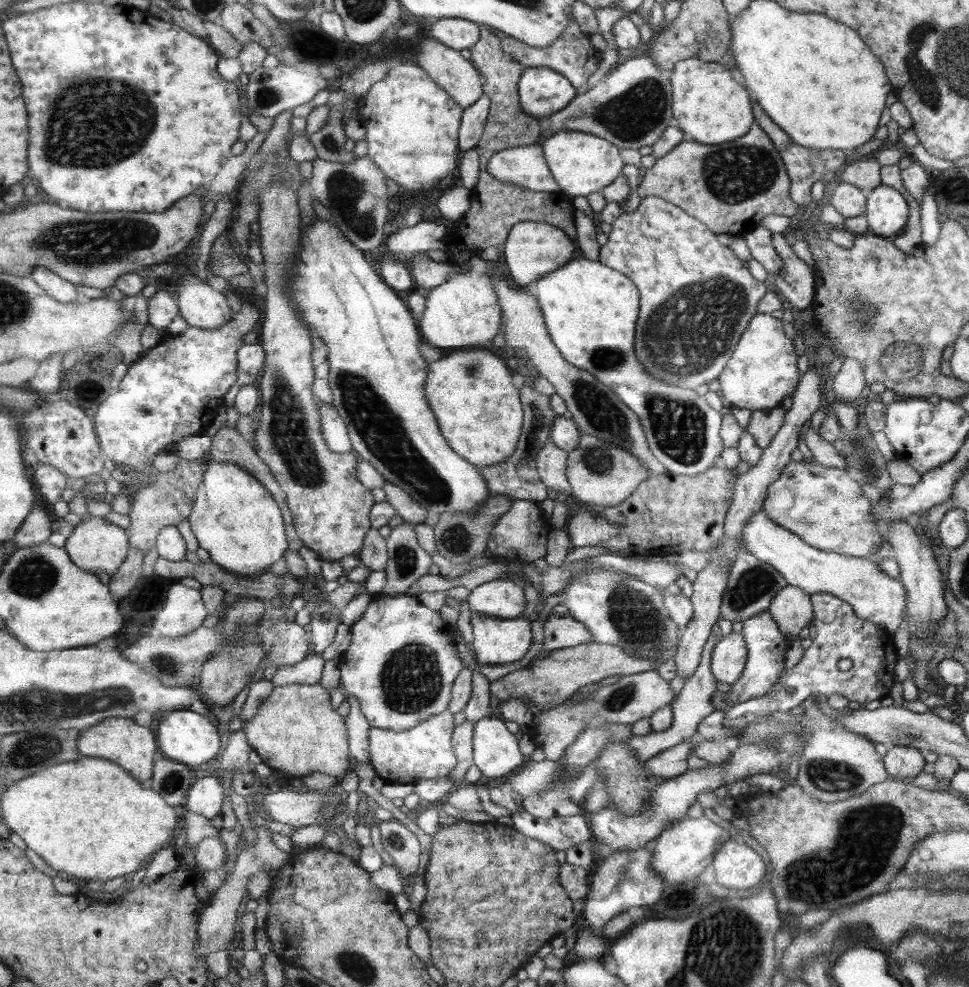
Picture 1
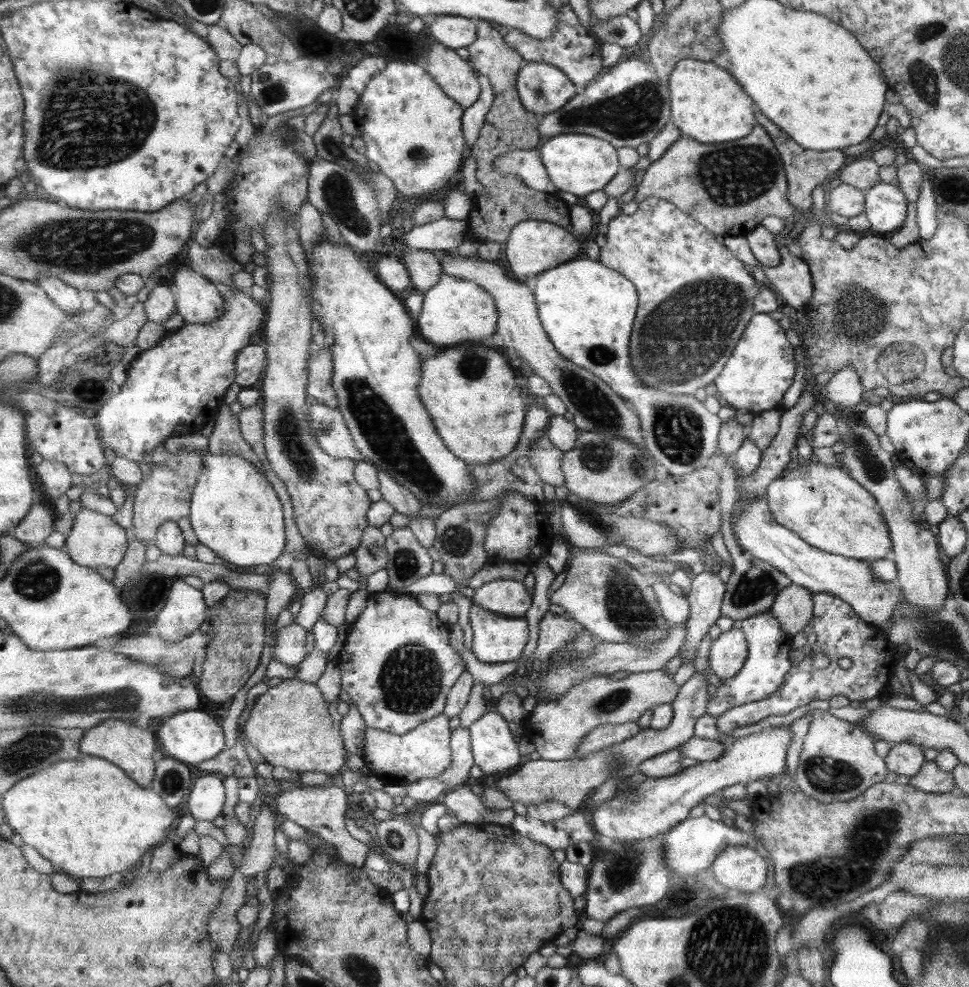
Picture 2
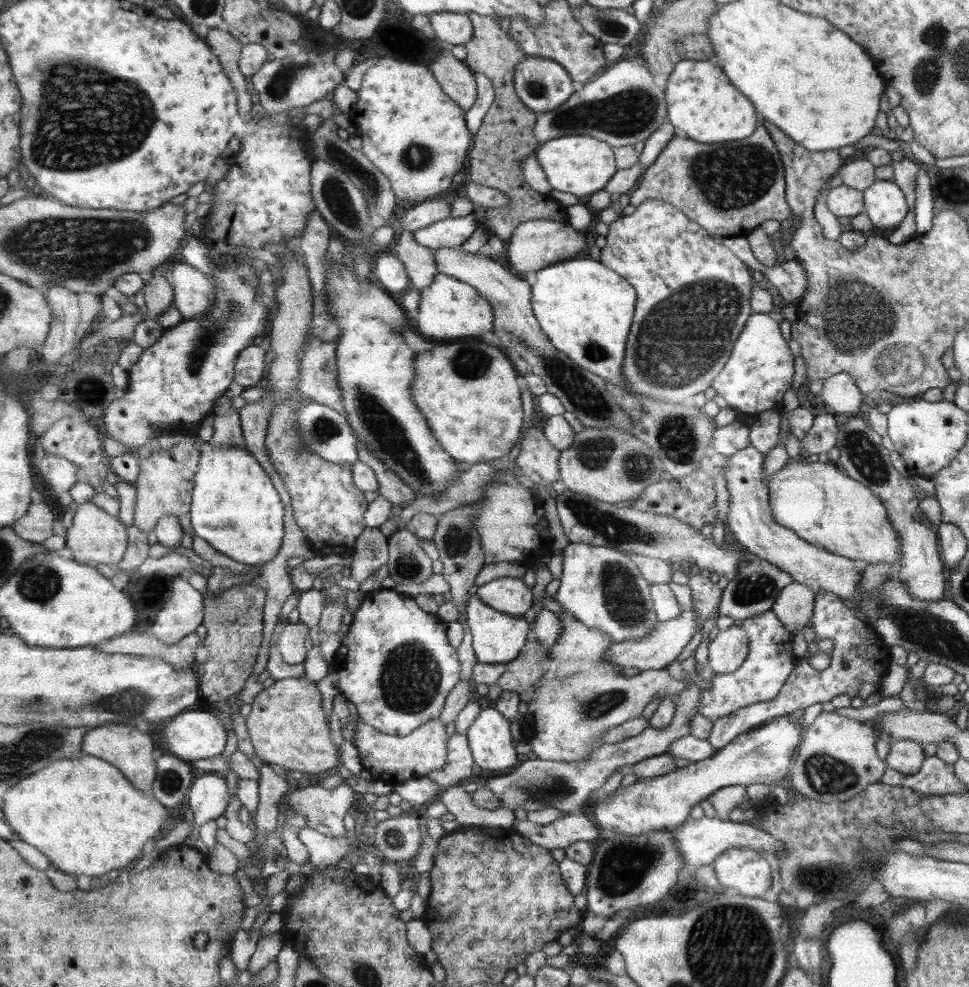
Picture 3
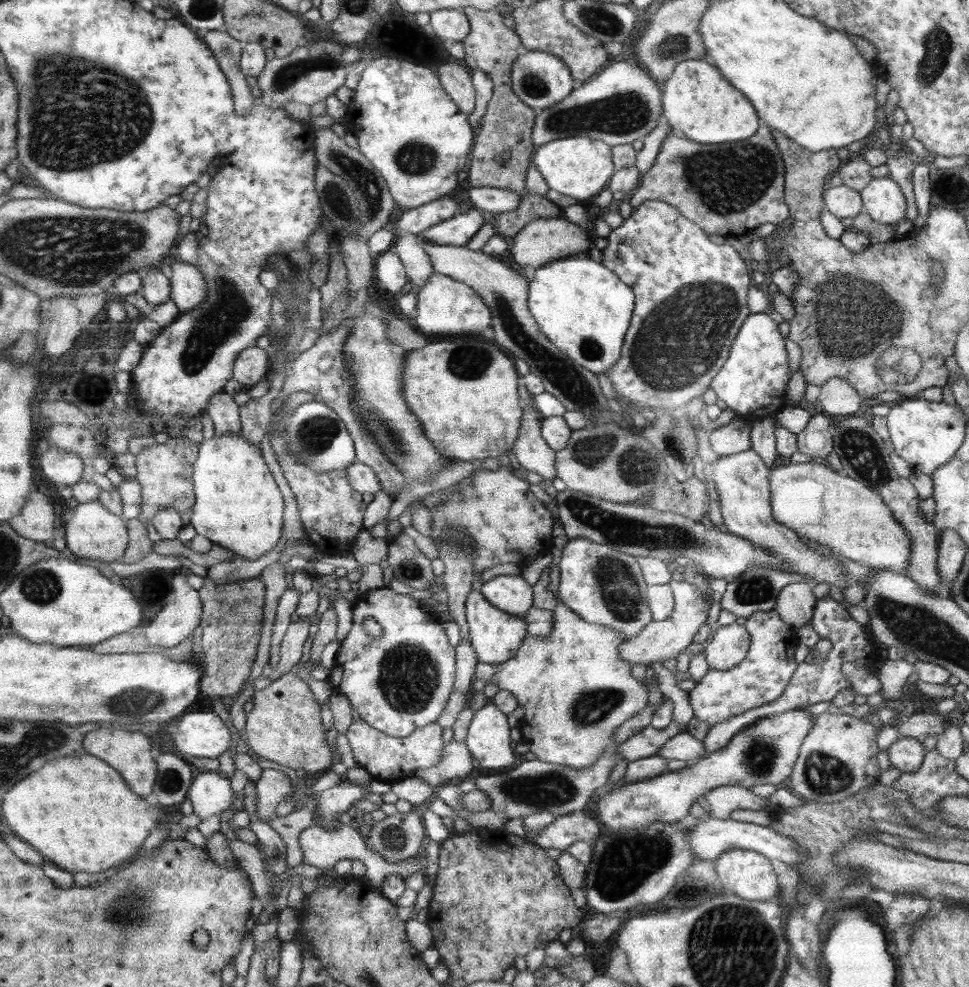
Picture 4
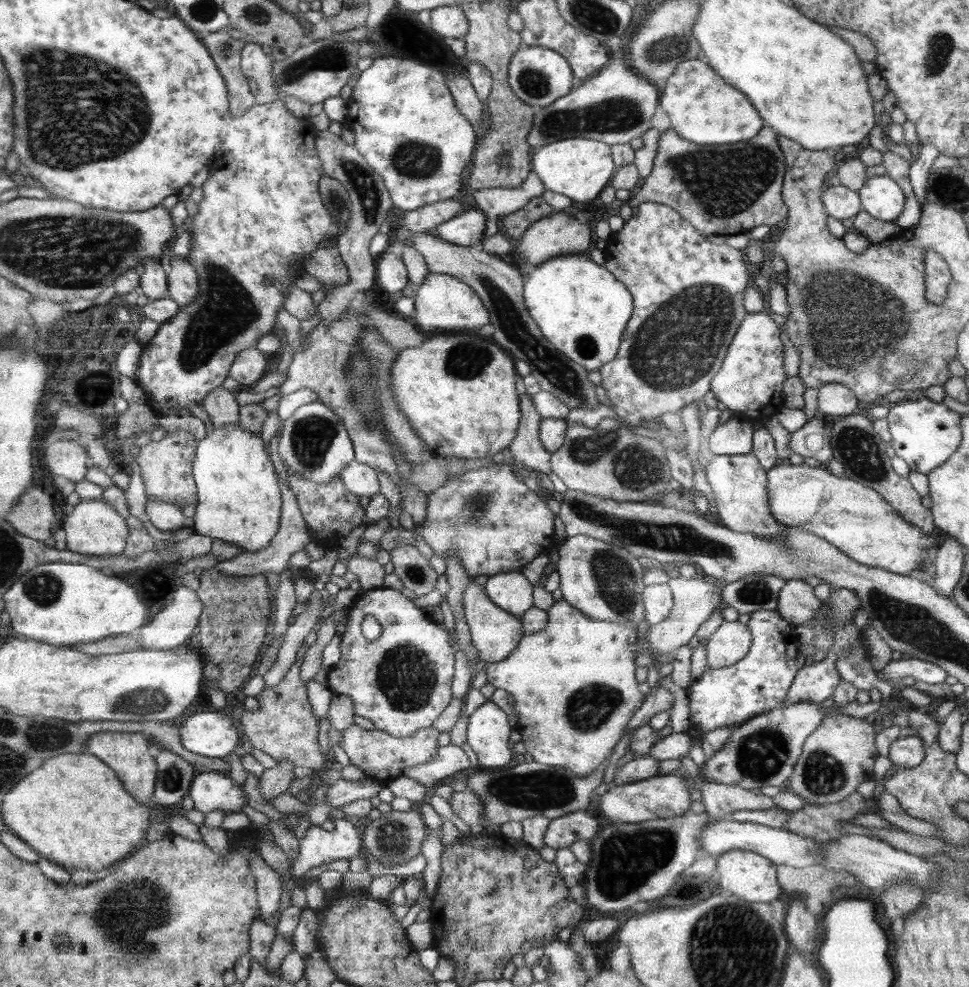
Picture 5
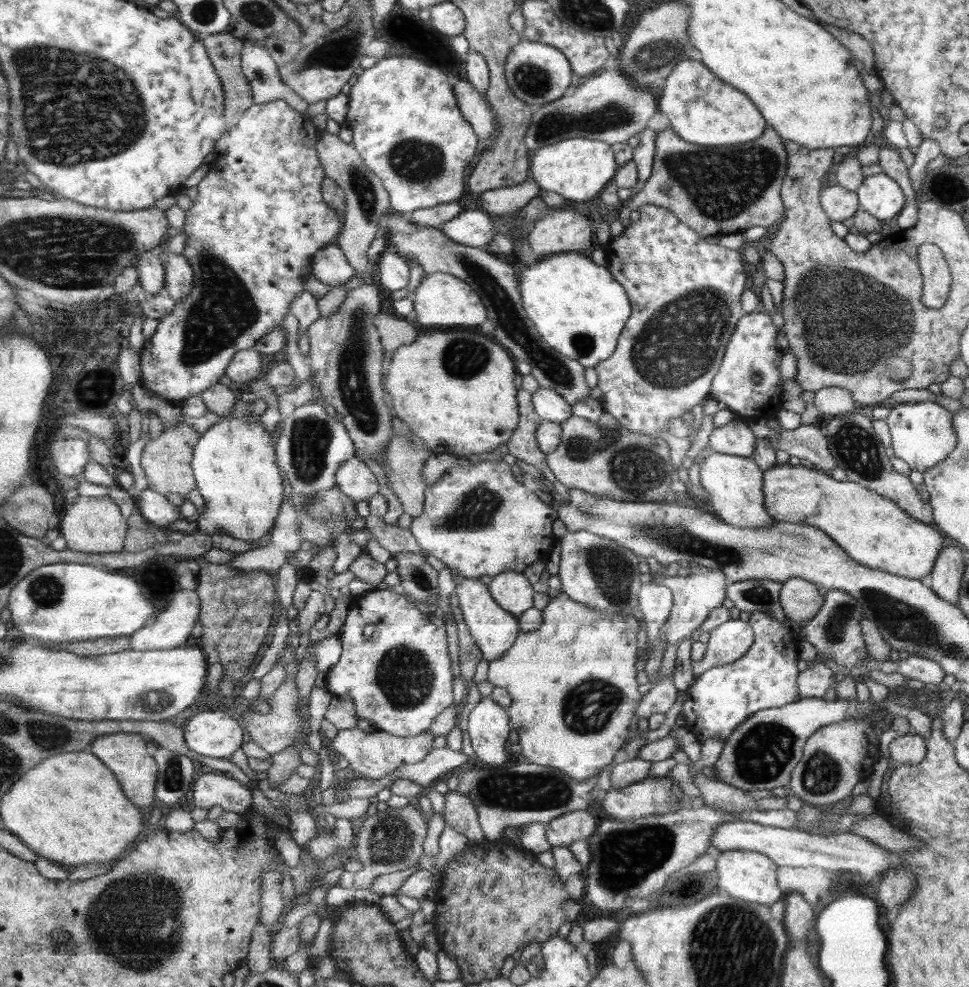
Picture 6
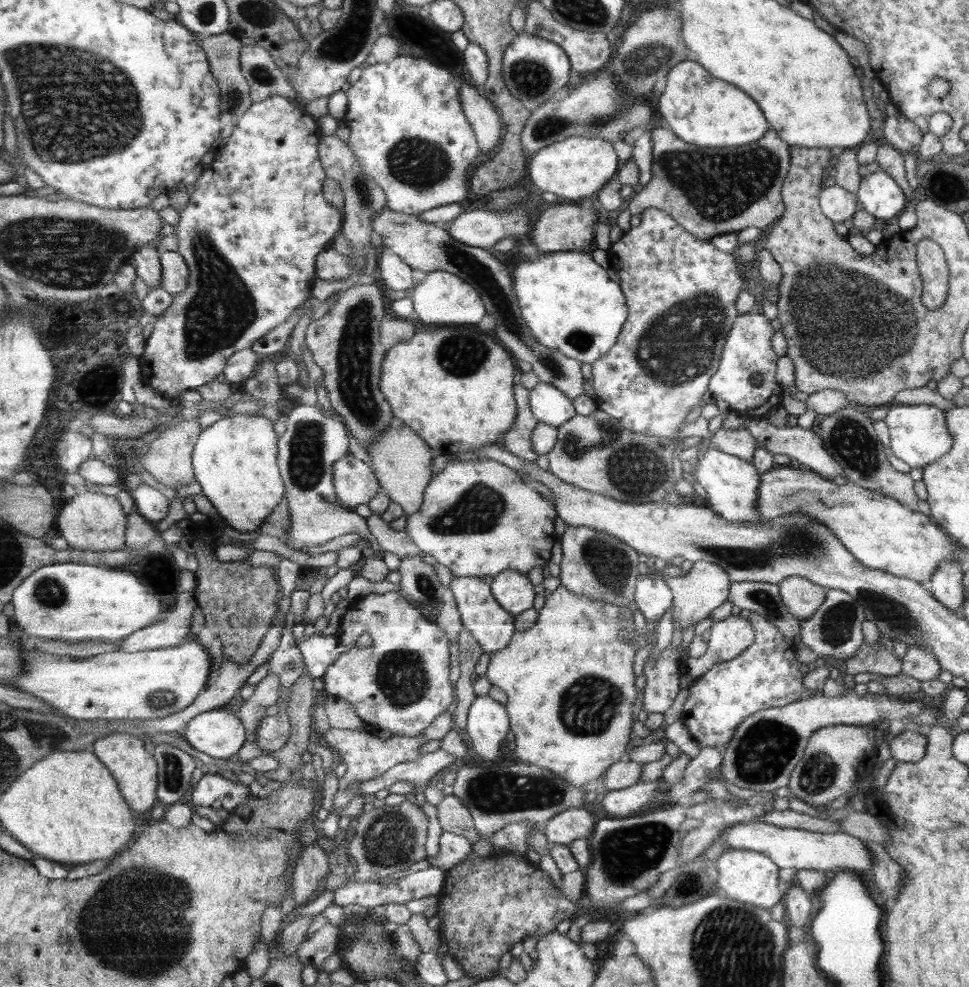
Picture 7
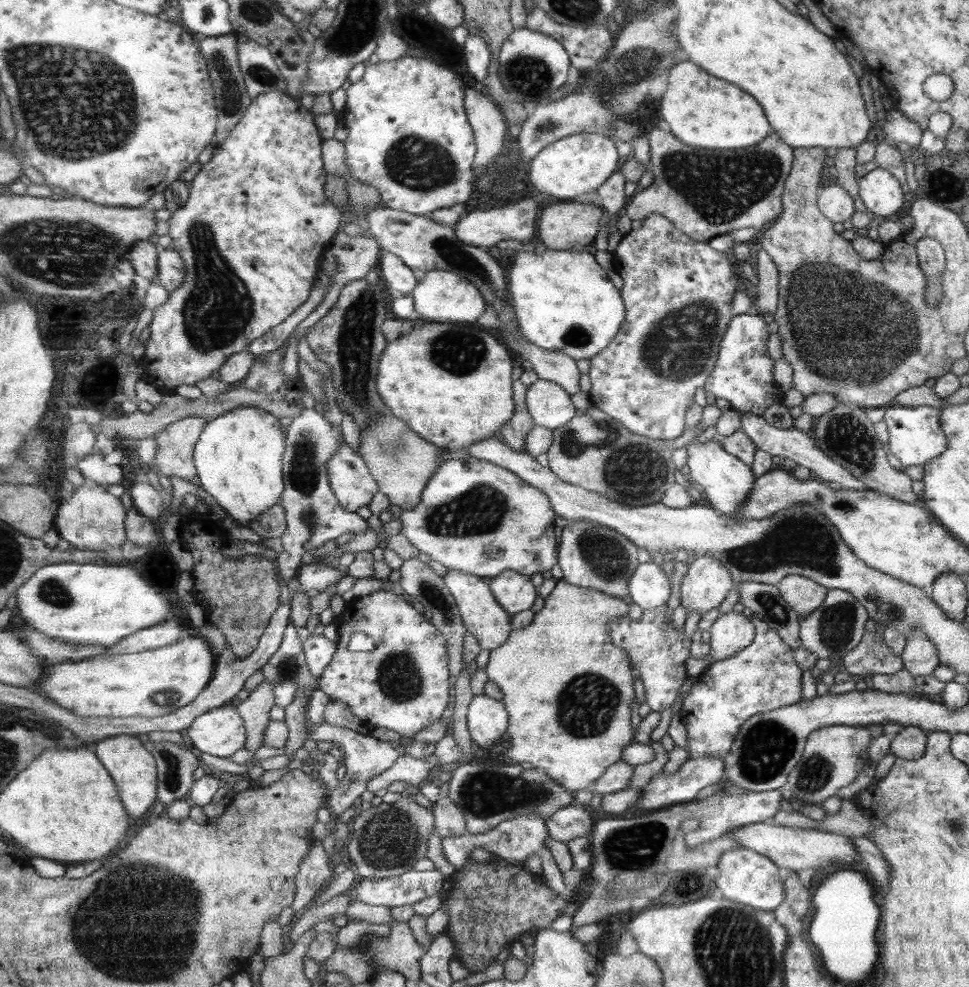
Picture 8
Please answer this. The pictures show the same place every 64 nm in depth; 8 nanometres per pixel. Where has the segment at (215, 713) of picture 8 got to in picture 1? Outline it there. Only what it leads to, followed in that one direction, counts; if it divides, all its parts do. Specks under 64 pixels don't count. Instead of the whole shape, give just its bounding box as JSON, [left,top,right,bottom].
[154,710,221,767]

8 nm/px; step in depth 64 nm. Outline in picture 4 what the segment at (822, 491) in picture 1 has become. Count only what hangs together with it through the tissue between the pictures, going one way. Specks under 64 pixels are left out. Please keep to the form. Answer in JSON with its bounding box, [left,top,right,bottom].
[769,461,911,570]

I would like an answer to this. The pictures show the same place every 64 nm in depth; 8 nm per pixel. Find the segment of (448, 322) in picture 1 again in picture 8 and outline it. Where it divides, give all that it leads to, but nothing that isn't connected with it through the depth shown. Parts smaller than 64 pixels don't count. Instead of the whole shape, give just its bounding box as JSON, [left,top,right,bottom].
[411,270,487,322]

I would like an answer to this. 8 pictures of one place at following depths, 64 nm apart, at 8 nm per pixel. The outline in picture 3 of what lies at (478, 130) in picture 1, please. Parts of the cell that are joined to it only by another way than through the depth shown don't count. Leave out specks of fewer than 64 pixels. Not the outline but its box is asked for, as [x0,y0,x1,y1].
[465,72,495,136]

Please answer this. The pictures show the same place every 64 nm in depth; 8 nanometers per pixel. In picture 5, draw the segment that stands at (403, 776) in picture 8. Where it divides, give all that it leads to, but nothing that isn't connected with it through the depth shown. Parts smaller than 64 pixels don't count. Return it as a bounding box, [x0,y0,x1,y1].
[326,743,471,808]

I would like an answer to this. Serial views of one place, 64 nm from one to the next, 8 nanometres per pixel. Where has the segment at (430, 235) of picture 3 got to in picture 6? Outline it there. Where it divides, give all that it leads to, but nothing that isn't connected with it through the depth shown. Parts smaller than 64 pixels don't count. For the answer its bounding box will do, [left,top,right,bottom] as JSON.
[438,211,500,249]

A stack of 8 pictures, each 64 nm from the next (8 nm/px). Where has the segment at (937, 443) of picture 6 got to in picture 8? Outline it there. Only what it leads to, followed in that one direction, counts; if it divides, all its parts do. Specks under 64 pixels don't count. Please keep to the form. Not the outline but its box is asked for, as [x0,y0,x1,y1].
[883,406,947,466]

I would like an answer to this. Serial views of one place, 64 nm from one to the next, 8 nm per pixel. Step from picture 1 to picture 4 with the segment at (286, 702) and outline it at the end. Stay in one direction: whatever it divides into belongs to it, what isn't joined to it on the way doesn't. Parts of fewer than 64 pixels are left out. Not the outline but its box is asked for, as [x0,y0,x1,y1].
[245,673,333,776]

